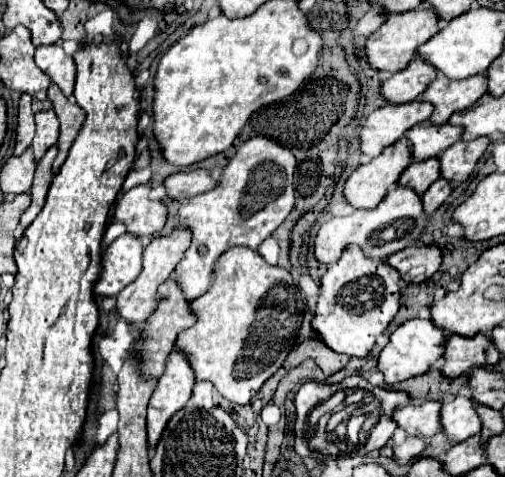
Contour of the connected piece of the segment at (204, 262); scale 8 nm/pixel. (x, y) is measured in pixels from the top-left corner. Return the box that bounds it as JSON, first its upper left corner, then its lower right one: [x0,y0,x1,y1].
[174,136,296,300]

